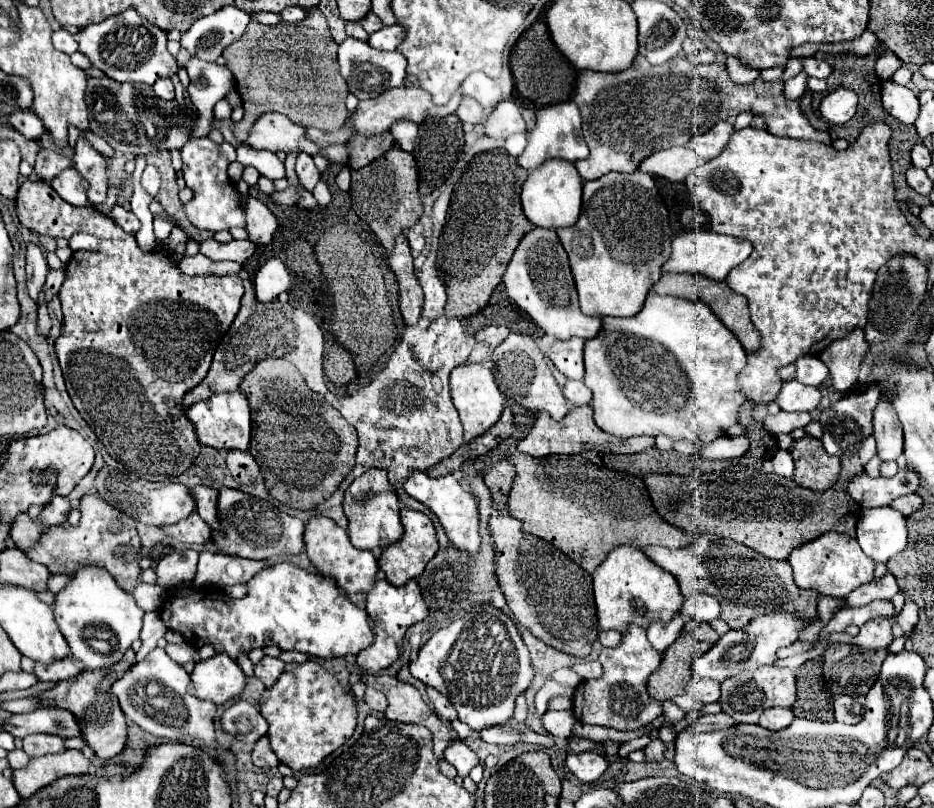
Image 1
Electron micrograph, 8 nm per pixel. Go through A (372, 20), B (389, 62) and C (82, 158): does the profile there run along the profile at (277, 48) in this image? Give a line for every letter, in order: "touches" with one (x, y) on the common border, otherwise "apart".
A: apart
B: touches (339, 69)
C: apart

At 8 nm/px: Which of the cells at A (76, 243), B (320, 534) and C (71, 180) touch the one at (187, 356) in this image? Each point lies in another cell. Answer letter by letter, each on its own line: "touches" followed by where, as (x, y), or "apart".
A: touches (89, 233)
B: apart
C: touches (64, 199)

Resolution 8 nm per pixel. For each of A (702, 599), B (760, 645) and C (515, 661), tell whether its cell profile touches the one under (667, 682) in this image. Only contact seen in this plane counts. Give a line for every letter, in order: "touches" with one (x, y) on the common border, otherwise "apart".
A: touches (701, 622)
B: touches (701, 654)
C: apart

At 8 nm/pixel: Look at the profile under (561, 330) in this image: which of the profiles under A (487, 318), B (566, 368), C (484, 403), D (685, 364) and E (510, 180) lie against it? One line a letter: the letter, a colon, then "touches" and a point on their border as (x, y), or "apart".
A: touches (518, 305)
B: touches (570, 337)
C: apart
D: touches (597, 332)
E: touches (514, 251)

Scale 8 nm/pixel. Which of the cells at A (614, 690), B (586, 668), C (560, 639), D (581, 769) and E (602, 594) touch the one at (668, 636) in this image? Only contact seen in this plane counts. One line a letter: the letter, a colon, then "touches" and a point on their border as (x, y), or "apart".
A: touches (651, 644)
B: apart
C: apart
D: apart
E: touches (663, 620)

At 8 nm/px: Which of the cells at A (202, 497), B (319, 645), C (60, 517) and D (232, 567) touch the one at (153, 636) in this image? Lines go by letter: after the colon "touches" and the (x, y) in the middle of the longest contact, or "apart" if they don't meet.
A: apart
B: touches (162, 620)
C: apart
D: apart

